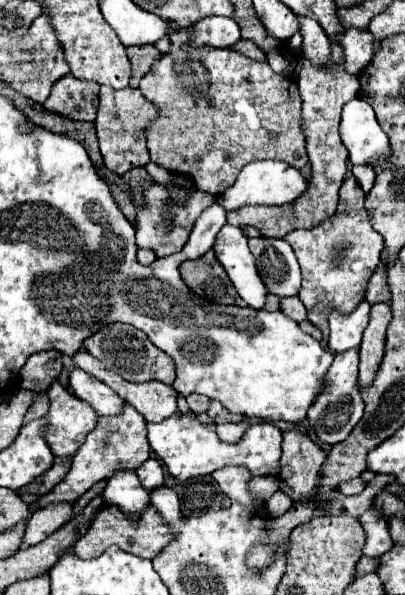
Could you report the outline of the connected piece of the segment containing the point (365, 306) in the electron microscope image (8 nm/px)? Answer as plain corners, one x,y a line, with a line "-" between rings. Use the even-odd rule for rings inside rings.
366,301
358,303
358,307
350,315
344,315
336,309
330,311
328,349
334,353
342,353
346,349
358,347
360,339
362,339
362,331
368,325
368,313
370,313
370,303
366,303

